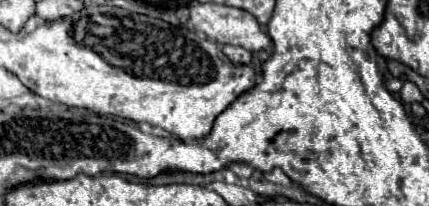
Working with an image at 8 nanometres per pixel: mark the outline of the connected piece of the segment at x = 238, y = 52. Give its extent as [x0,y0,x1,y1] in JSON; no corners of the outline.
[223,46,251,64]

